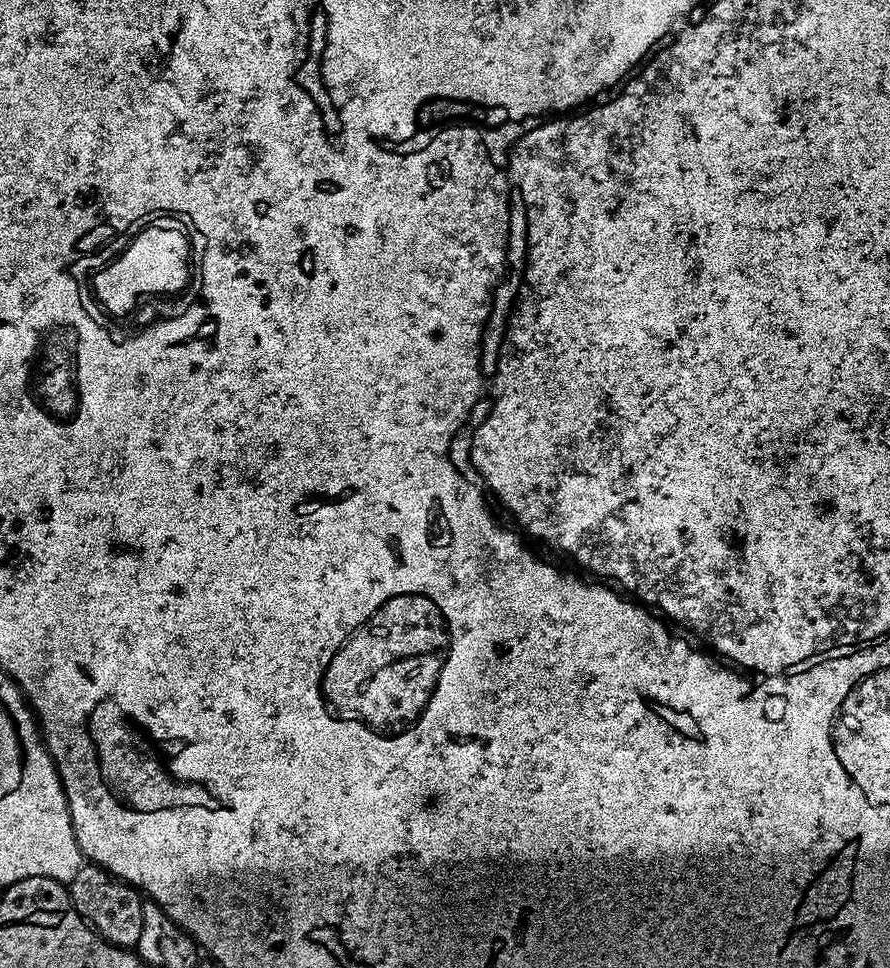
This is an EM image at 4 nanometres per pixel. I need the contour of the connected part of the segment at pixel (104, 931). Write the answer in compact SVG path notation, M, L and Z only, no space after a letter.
M91 862L81 864L67 889L72 907L96 935L117 948L135 949L138 938L142 938L142 910L145 905L137 889Z

